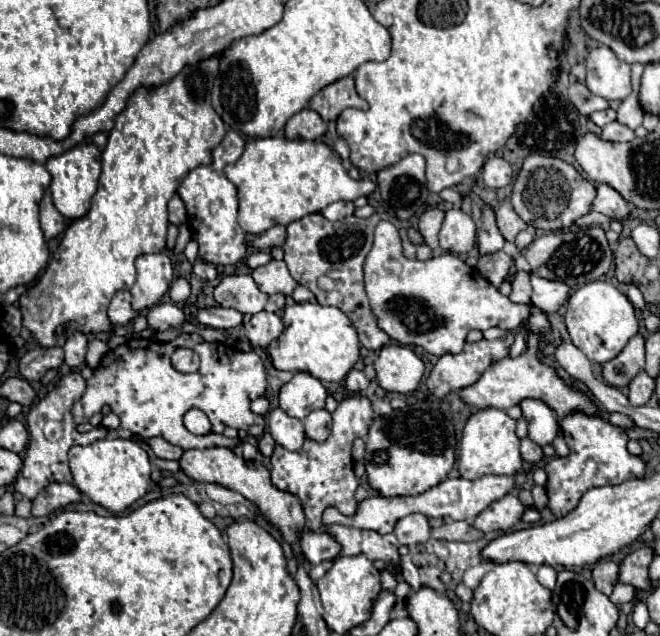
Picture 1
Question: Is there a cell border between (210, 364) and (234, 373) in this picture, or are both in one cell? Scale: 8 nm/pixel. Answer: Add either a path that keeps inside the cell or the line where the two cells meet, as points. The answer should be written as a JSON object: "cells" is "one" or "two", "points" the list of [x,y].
{"cells":"one","points":[[232,378]]}

